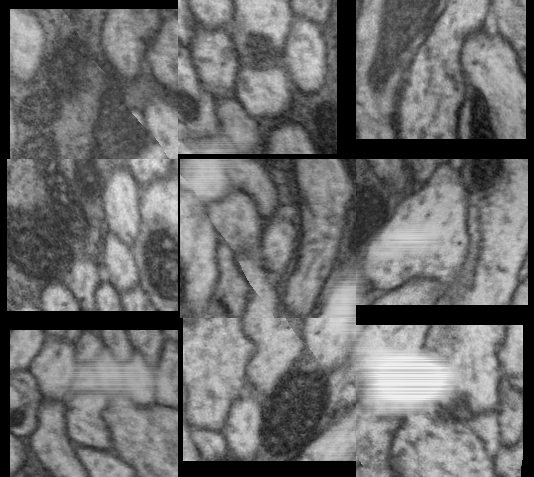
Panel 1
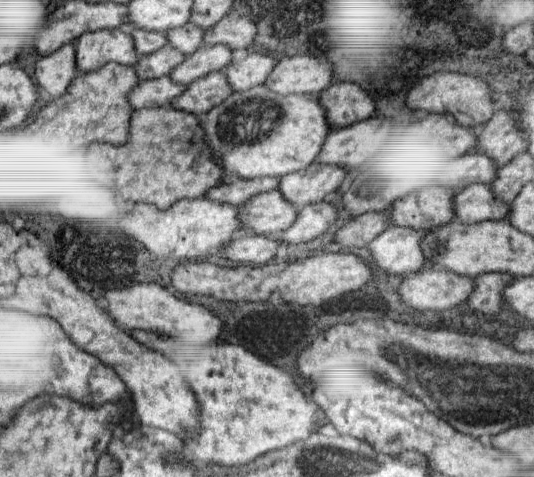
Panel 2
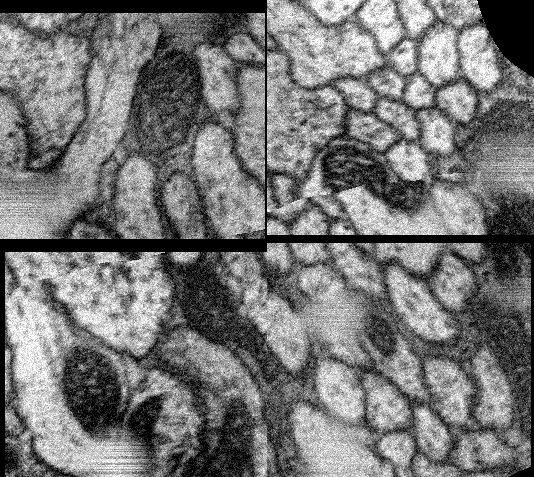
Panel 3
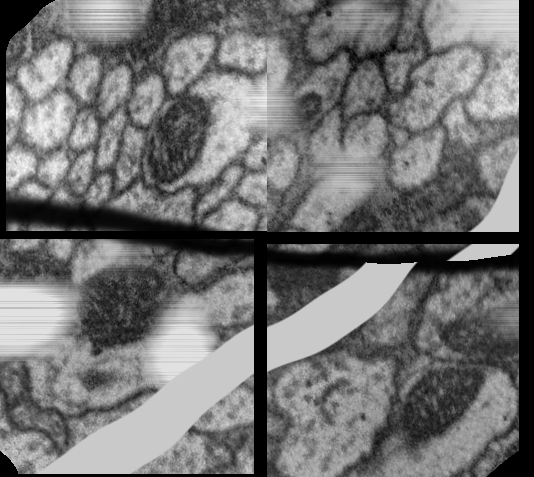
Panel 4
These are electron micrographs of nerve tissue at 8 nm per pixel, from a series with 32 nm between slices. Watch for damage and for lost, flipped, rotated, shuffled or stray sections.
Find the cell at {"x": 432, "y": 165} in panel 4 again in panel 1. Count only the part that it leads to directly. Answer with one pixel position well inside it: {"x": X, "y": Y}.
{"x": 306, "y": 51}

